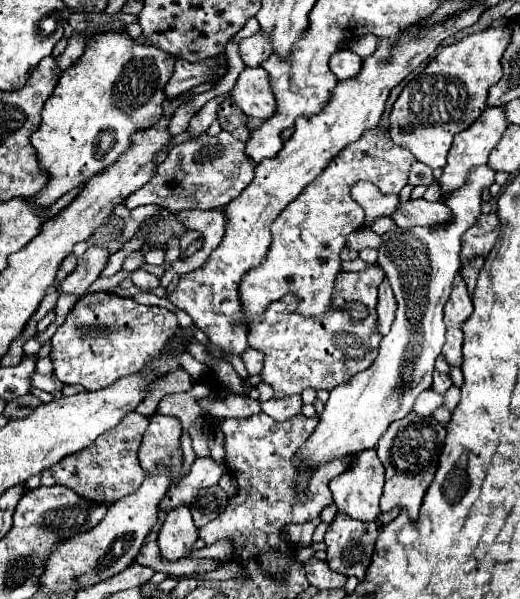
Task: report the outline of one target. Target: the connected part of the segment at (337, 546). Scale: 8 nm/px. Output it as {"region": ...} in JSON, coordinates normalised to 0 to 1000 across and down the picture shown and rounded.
{"region":[[[754,851],[746,858],[731,858],[727,871],[692,871],[681,865],[669,865],[662,858],[650,858],[642,871],[635,875],[635,885],[623,898],[627,905],[627,925],[631,925],[631,945],[642,955],[654,955],[662,962],[685,962],[688,968],[700,968],[704,952],[712,945],[712,932],[719,922],[719,905],[731,895],[731,881],[738,881],[746,871],[762,865],[765,851]]]}

